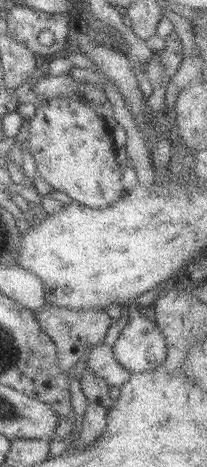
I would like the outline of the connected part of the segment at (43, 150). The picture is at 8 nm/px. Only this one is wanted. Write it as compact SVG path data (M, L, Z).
M79 97L47 98L43 104L35 105L34 114L27 119L29 124L29 139L27 150L34 159L36 173L50 185L52 190L65 193L71 198L71 203L81 204L88 208L105 208L111 206L121 197L125 189L121 185L123 165L115 161L116 150L112 139L112 129L107 127L101 117L85 105Z

